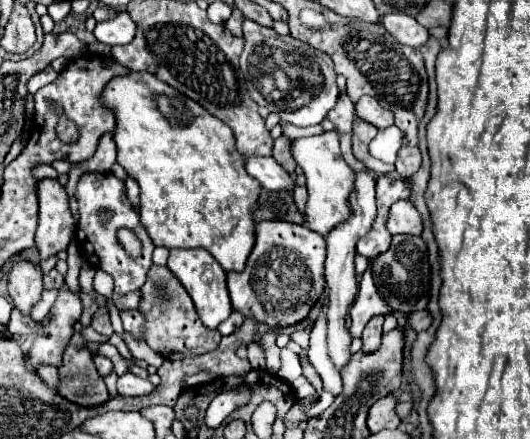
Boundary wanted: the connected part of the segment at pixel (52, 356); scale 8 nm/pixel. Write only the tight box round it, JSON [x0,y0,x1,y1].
[28,285,82,369]

